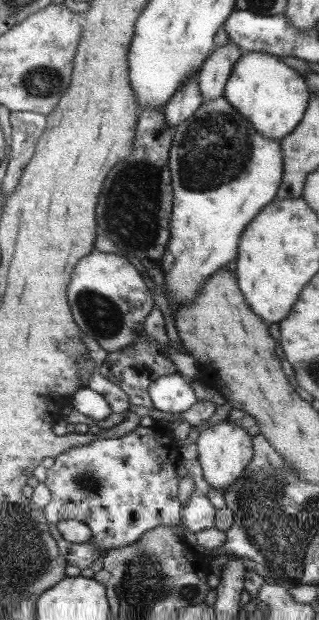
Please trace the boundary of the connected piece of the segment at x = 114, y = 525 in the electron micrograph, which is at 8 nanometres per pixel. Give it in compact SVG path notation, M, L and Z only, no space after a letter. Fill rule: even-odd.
M147 422L138 425L130 433L115 439L97 439L82 446L70 448L53 458L52 466L46 469L44 486L51 494L51 501L42 508L48 519L51 537L58 544L59 553L67 564L82 570L90 568L92 562L112 547L128 546L140 535L158 525L176 525L178 522L178 498L176 498L176 474L178 444L169 428L158 429ZM77 520L85 524L92 533L88 544L76 544L64 539L57 529L60 521Z

